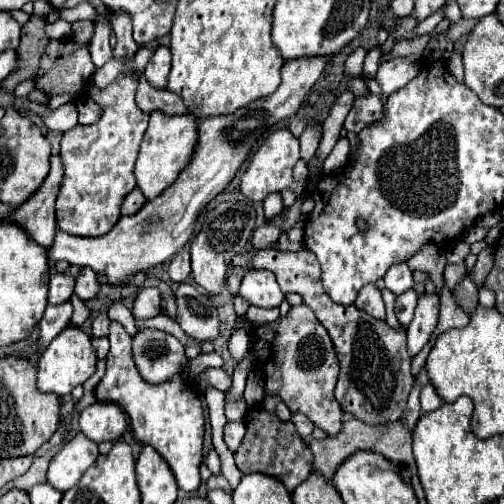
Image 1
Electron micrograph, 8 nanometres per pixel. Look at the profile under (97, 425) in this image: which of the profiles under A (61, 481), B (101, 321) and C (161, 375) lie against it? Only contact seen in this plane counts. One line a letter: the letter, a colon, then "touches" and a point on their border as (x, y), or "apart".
A: touches (88, 437)
B: apart
C: apart

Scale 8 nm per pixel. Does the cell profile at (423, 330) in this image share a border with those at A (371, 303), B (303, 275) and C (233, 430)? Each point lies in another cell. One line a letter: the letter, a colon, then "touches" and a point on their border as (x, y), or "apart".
A: apart
B: touches (407, 344)
C: apart

